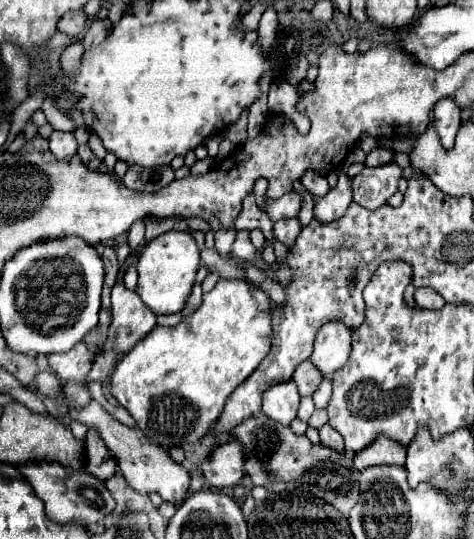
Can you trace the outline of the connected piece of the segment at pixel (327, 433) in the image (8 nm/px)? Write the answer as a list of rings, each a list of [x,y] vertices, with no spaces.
[[[330,425],[320,427],[320,439],[322,439],[322,445],[326,445],[326,447],[332,447],[332,449],[336,449],[336,451],[340,451],[340,453],[346,451],[340,433],[334,431]]]

